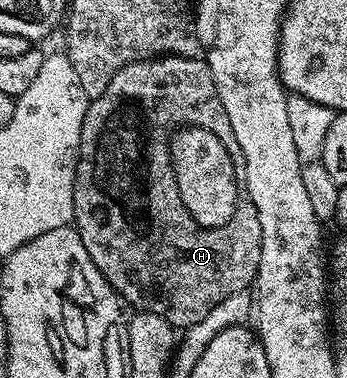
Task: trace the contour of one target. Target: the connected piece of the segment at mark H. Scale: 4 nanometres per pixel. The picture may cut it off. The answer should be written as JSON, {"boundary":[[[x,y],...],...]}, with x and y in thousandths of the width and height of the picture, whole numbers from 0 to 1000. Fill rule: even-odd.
{"boundary":[[[458,146],[354,172],[354,183],[320,204],[308,235],[297,235],[285,259],[259,270],[239,310],[210,492],[207,598],[222,603],[239,659],[251,659],[285,722],[303,728],[303,741],[369,810],[375,802],[395,823],[447,828],[504,870],[585,849],[585,839],[597,839],[631,796],[666,786],[666,775],[709,767],[741,735],[746,669],[758,659],[758,616],[746,606],[746,574],[729,537],[686,534],[683,561],[640,601],[576,601],[527,542],[499,434],[470,426],[470,389],[464,399],[461,373],[441,368],[452,347],[484,349],[527,336],[582,336],[620,352],[620,362],[643,373],[654,405],[692,413],[689,373],[677,373],[654,288],[643,288],[643,267],[631,267],[608,183],[588,153]],[[383,357],[395,368],[429,368],[406,399],[418,418],[406,431],[418,450],[418,495],[383,495]]]}

